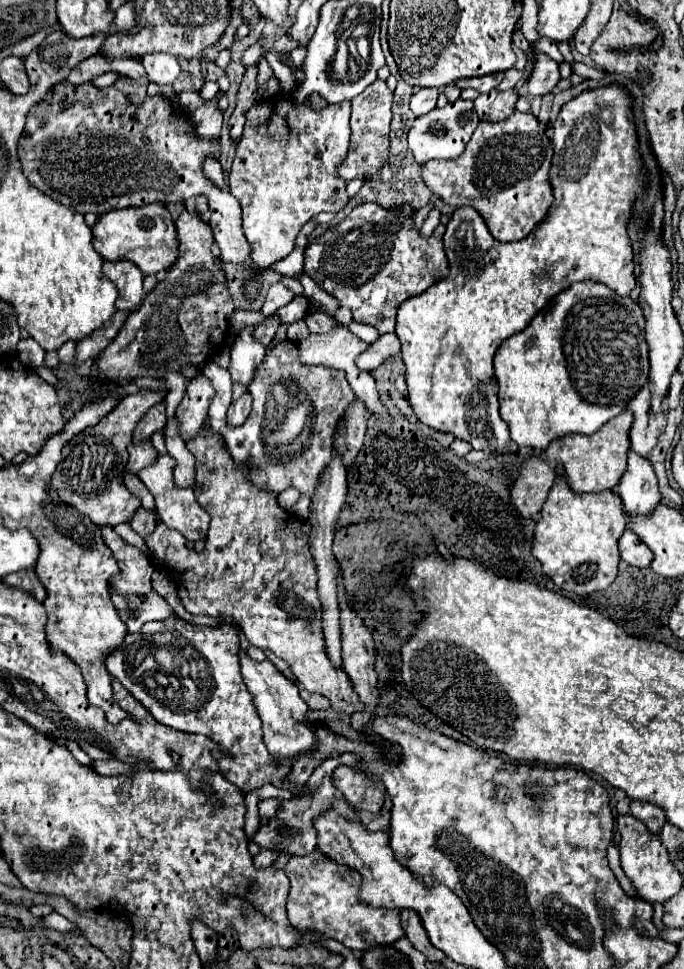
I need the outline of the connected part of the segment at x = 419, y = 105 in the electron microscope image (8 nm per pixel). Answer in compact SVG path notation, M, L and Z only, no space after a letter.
M416 88L414 96L410 100L410 110L416 116L428 114L432 108L436 108L436 100L438 100L438 90L424 90L424 88Z

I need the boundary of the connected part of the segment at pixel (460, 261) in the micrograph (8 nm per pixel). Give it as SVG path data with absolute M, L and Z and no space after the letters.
M620 84L600 86L584 90L566 102L554 122L552 142L556 150L550 166L554 202L538 228L520 242L502 244L488 232L484 220L476 216L470 206L454 210L444 234L450 274L398 308L396 334L402 342L410 406L420 422L466 440L474 450L500 452L510 446L508 424L498 414L498 384L494 378L494 354L498 346L512 334L524 330L556 294L574 282L602 282L620 296L630 294L636 286L634 248L628 236L628 220L632 218L634 202L644 190L648 190L648 174L638 150L638 134L628 90Z

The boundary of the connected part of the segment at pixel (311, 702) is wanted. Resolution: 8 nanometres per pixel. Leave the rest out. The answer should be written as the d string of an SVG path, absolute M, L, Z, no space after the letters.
M300 690L300 696L302 696L302 700L308 704L310 710L324 710L324 708L330 706L328 698L324 698L324 696L320 696L320 694L312 694L312 692L308 692L308 690Z

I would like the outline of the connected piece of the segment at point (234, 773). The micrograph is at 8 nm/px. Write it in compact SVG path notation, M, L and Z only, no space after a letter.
M172 614L172 616L164 618L164 620L146 622L138 634L128 634L128 638L124 640L124 646L122 646L120 650L116 650L114 654L108 656L106 666L108 666L108 672L110 672L112 676L116 676L116 678L120 680L120 684L122 684L158 722L168 724L170 728L176 728L176 730L182 730L182 732L198 732L198 734L208 736L210 740L216 740L216 742L220 744L220 748L226 750L224 756L218 756L218 762L220 762L218 768L220 768L222 776L224 776L226 780L230 780L232 784L236 784L236 786L246 794L246 792L250 792L250 790L254 790L254 788L264 786L266 782L276 784L276 786L282 786L282 780L284 780L286 774L290 772L290 764L288 764L288 766L280 766L278 762L274 762L274 758L268 754L268 750L266 750L266 746L264 746L264 742L262 742L262 722L260 722L260 716L258 716L256 706L254 706L254 702L252 702L252 694L246 692L246 684L244 684L244 678L242 678L242 674L240 674L240 656L238 656L238 654L240 654L240 636L238 636L238 626L236 626L236 622L234 622L232 618L228 618L228 616L226 616L226 618L220 618L220 624L212 628L212 626L192 626L190 622L186 622L186 620L182 620L182 618L178 618L178 616Z

